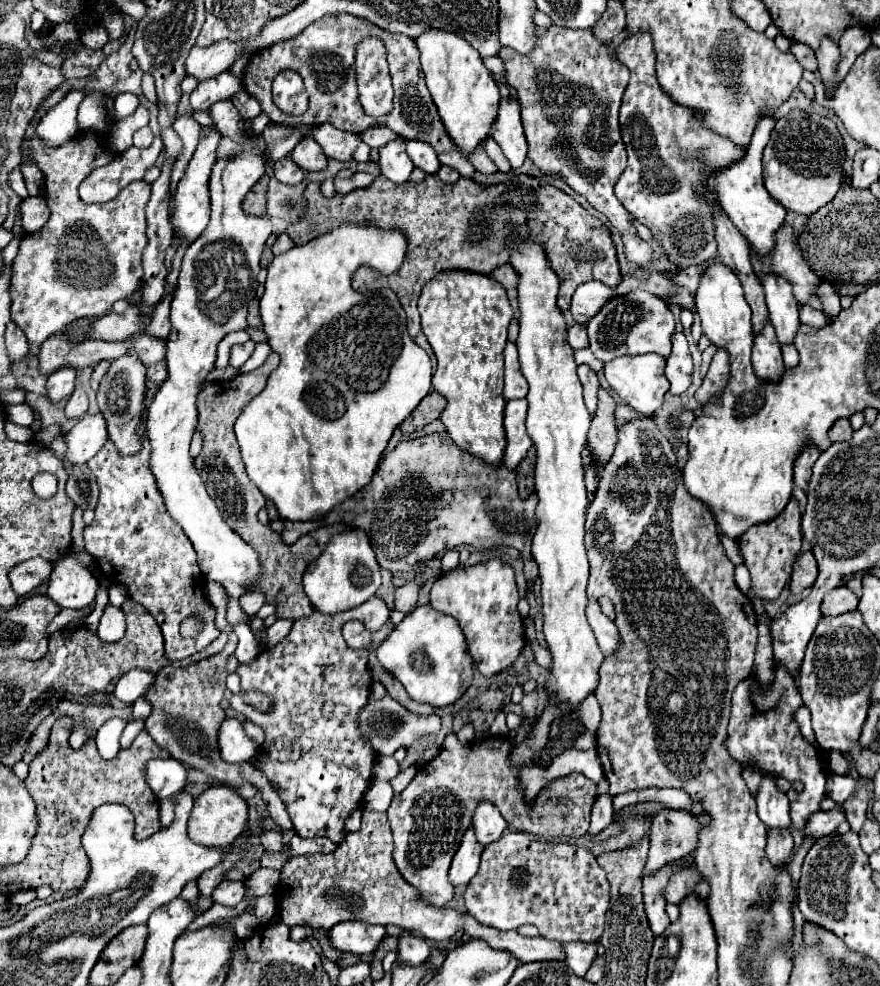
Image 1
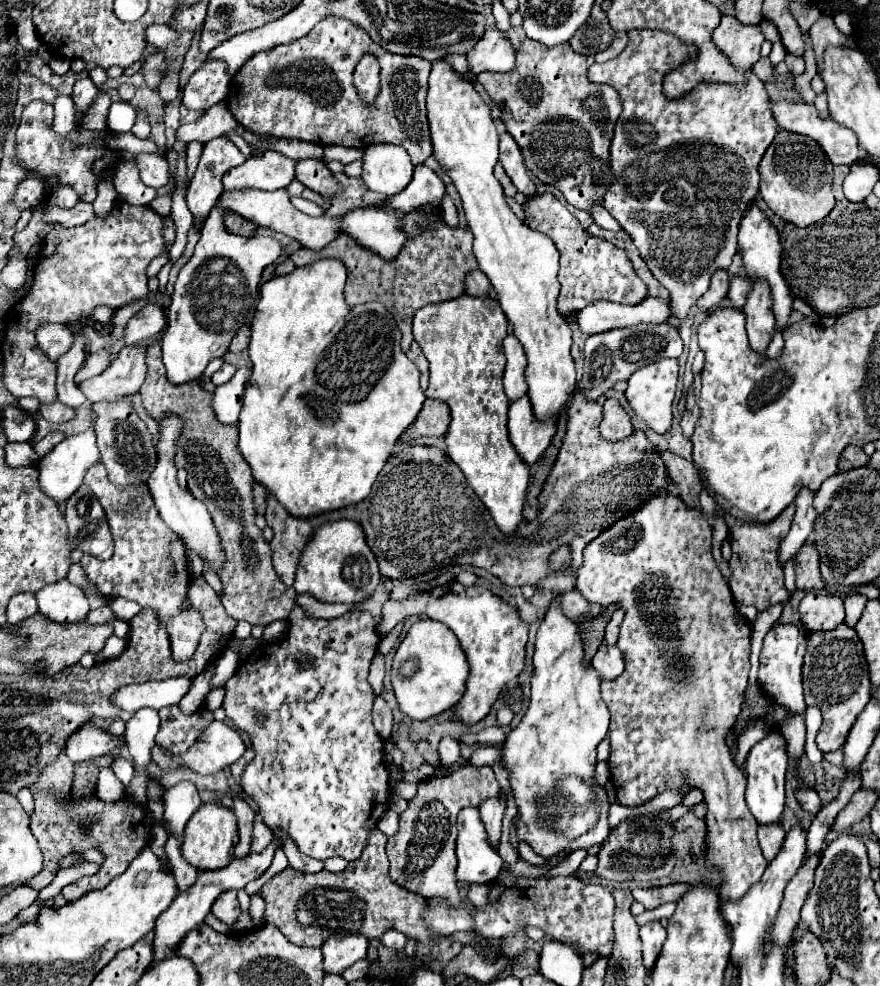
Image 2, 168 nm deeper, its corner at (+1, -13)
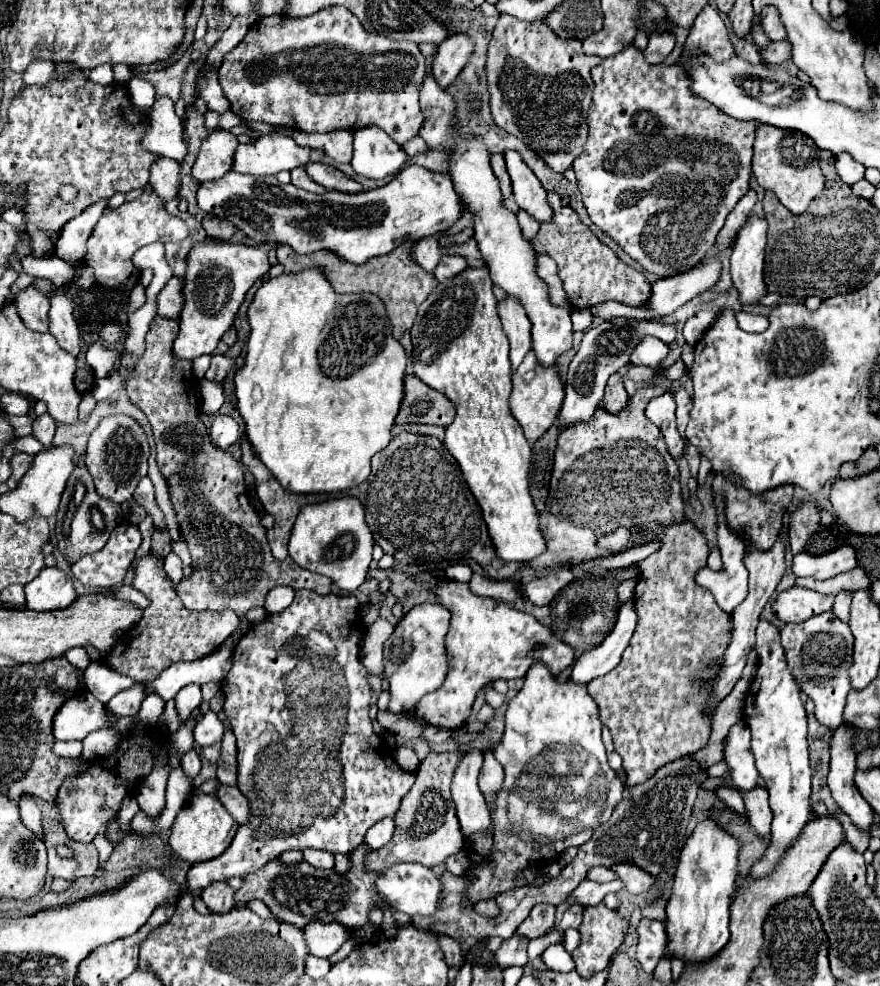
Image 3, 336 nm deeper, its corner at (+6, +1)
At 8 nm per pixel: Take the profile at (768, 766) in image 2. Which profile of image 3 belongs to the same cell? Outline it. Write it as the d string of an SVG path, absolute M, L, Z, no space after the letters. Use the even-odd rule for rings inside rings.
M744 720L730 728L724 758L728 762L730 780L736 784L738 790L750 792L754 790L754 786L758 786L760 774L754 766L754 754L750 750L750 730Z

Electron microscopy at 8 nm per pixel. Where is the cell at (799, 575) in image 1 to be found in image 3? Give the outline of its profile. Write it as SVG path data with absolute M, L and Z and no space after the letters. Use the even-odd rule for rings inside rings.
M804 504L796 512L792 512L792 518L790 518L790 552L792 554L806 552L806 542L810 538L814 538L818 528L820 528L820 516L818 516L816 506Z

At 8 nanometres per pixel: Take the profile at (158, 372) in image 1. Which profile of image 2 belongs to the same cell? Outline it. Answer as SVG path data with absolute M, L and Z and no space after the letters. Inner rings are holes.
M161 342L147 346L145 362L147 378L139 390L143 406L157 424L167 414L177 414L183 420L183 430L177 438L175 466L187 470L189 492L197 500L203 500L221 536L225 566L221 568L219 578L223 582L221 604L225 612L235 620L263 626L275 620L287 620L289 612L295 608L295 590L279 580L271 564L271 548L261 530L255 526L255 508L251 500L253 476L249 464L243 460L237 448L237 424L225 426L215 418L211 408L213 394L203 390L197 380L181 386L175 386L167 380L161 358Z

